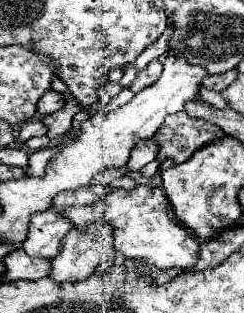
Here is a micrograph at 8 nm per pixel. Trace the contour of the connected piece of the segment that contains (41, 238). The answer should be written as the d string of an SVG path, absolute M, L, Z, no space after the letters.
M53 210L37 212L31 216L29 234L23 242L23 250L31 254L31 258L55 258L61 252L63 240L71 230L71 222Z

